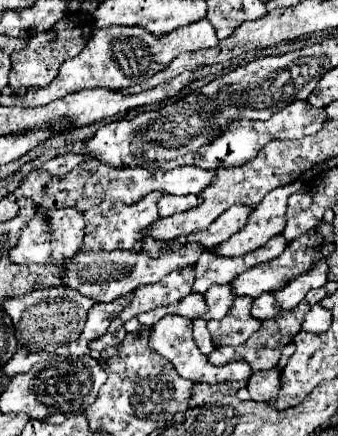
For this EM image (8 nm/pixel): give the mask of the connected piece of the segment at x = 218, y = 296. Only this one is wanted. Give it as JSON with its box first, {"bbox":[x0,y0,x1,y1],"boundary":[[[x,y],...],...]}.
{"bbox":[204,284,236,320],"boundary":[[[232,284],[228,286],[210,286],[210,290],[204,294],[206,298],[206,304],[208,304],[208,312],[204,314],[204,320],[210,320],[210,318],[224,318],[236,298],[234,290],[232,290]]]}

